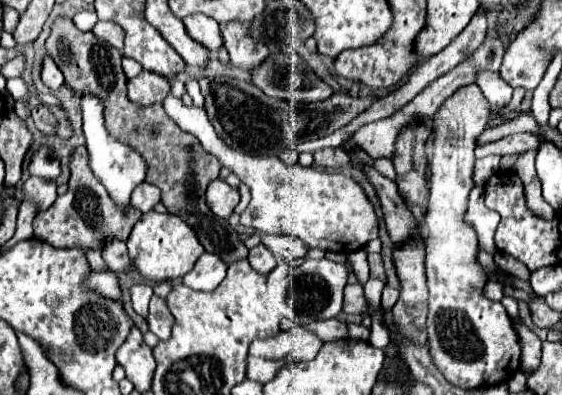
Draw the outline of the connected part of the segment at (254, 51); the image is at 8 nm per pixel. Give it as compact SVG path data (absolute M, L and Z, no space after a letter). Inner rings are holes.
M236 21L236 23L226 25L222 35L224 35L224 47L230 53L230 63L242 71L256 69L270 55L266 45L254 43L254 41L250 41L250 37L246 37L244 23Z

